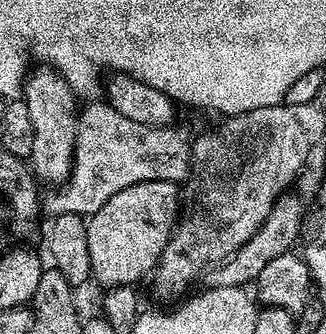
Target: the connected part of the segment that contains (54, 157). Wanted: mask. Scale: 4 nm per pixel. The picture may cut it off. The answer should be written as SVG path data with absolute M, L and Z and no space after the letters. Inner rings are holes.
M42 66L24 79L21 98L29 106L29 118L33 122L33 150L29 167L40 181L58 186L69 178L75 161L75 143L79 129L80 109L75 109L77 93L67 84L54 68ZM40 176L40 177L39 177Z

